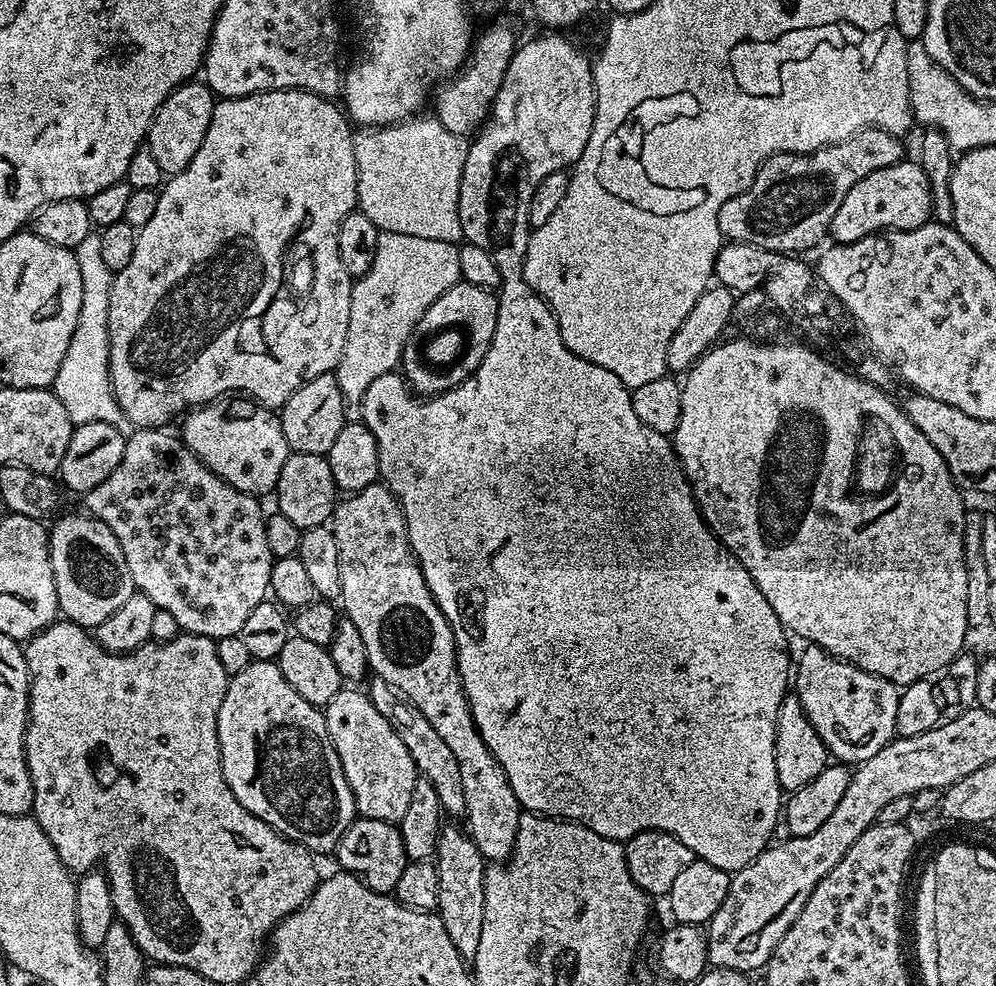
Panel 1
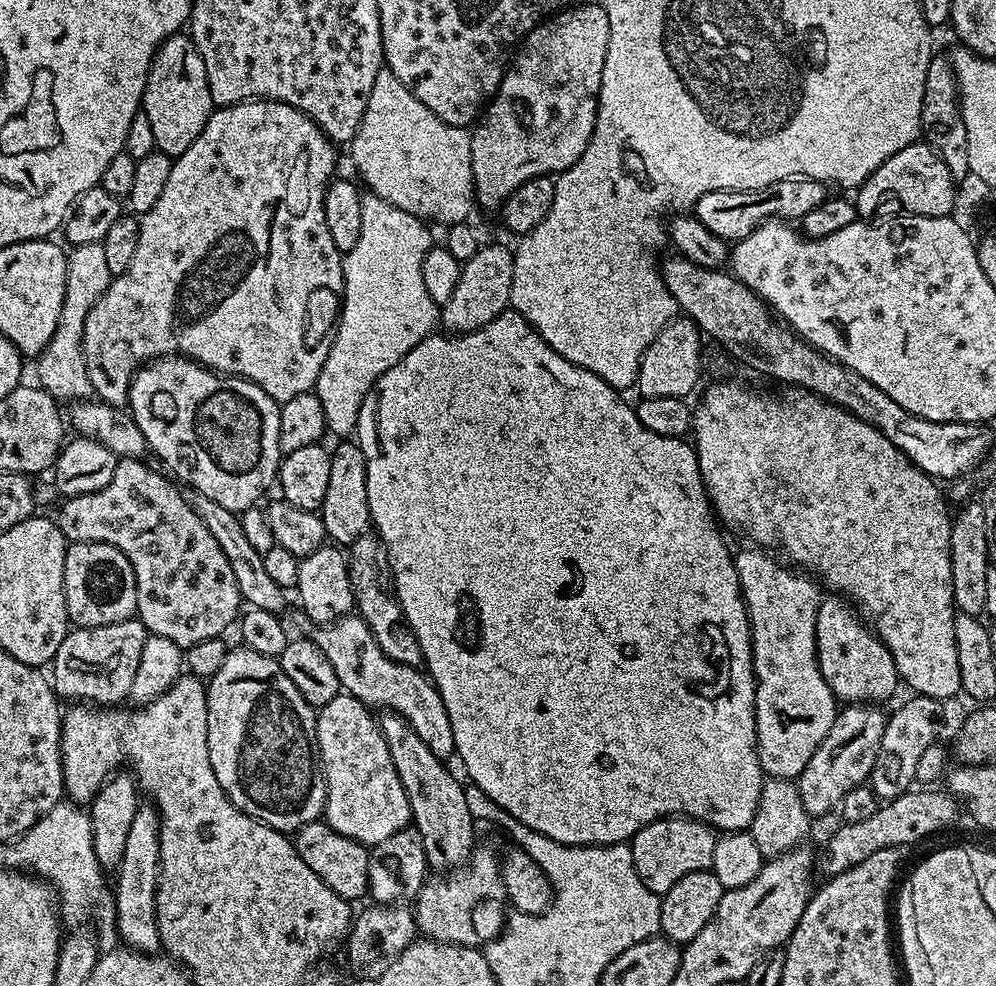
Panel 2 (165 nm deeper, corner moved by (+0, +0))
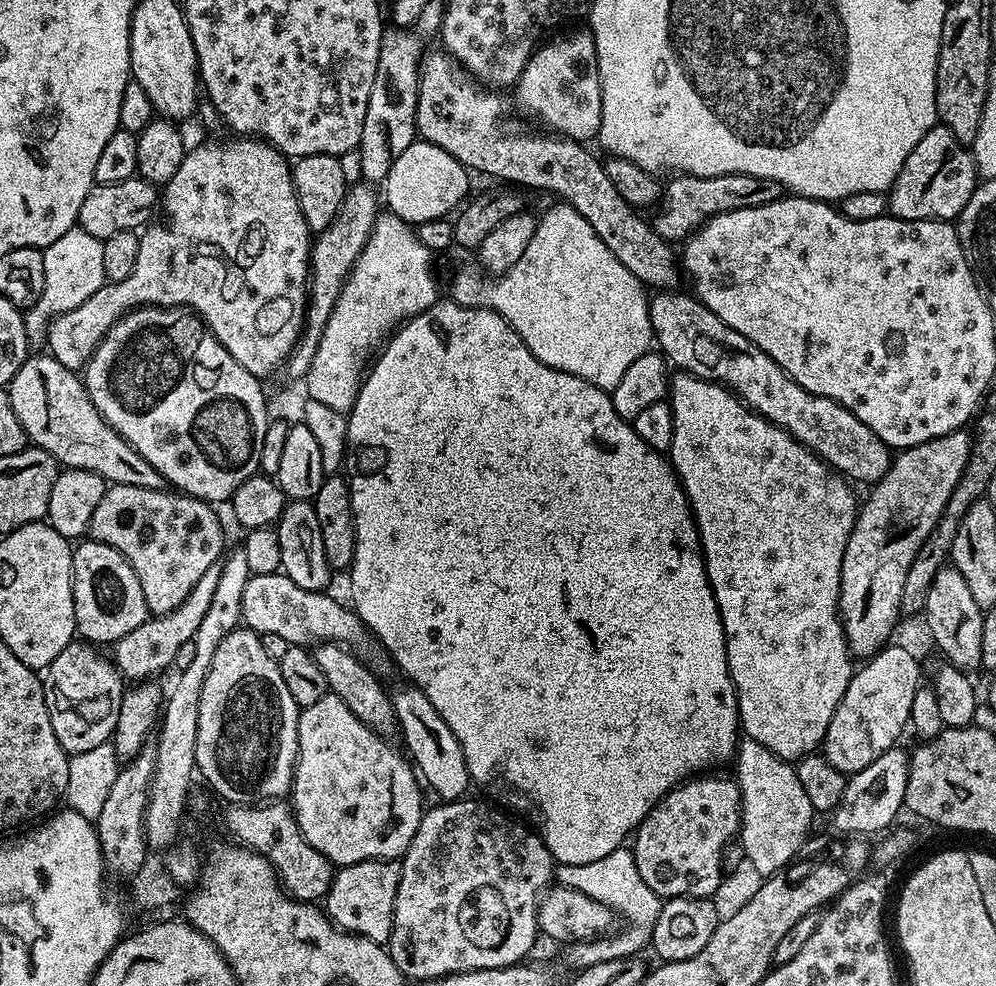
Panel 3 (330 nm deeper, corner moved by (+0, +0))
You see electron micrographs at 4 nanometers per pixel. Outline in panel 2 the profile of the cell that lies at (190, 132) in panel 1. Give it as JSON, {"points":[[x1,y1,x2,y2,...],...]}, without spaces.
{"points":[[191,35,169,36,156,51,144,87,142,110,146,118,150,118,150,126,154,129,156,151,162,154,173,158,186,154,186,150,194,146,194,138,202,134,206,122,212,117,214,105,206,66]]}

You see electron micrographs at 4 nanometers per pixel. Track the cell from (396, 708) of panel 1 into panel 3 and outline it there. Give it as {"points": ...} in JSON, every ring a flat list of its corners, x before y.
{"points":[[280,570,270,574,251,575,242,593,241,621,257,634,278,634,278,638,286,638,290,646,315,646,325,642,342,644,373,670,389,667,389,653,385,652,379,638,362,622,360,615,347,603,339,604,334,597,328,595,327,591,302,590,298,582,290,582,290,578]]}

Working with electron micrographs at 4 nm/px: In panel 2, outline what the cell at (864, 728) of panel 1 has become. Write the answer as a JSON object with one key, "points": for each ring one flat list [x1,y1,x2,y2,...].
{"points":[[828,594,820,601,818,618,814,622,816,635,816,661,826,686,835,694,837,701,849,704,879,705,879,700,888,700,901,683,896,673,894,658,879,636,858,615,847,599]]}

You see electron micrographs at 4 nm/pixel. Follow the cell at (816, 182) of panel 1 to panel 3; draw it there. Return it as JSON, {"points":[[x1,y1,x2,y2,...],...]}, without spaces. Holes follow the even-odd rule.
{"points":[[676,174,668,185,663,185,658,196,656,217,650,223,663,240,683,242,707,220,730,210,746,210,754,206,769,204,781,199,786,189,783,184,773,180,763,180,746,174,726,174,725,176,689,176],[660,208,660,209,659,209],[677,240,677,241,676,241]]}

